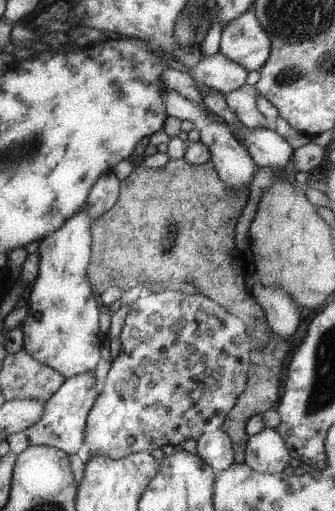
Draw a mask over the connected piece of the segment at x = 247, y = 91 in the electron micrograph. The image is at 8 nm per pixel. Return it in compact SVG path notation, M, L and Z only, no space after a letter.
M244 83L235 90L223 95L228 108L245 127L263 127L271 129L273 123L263 118L256 107L256 88Z

